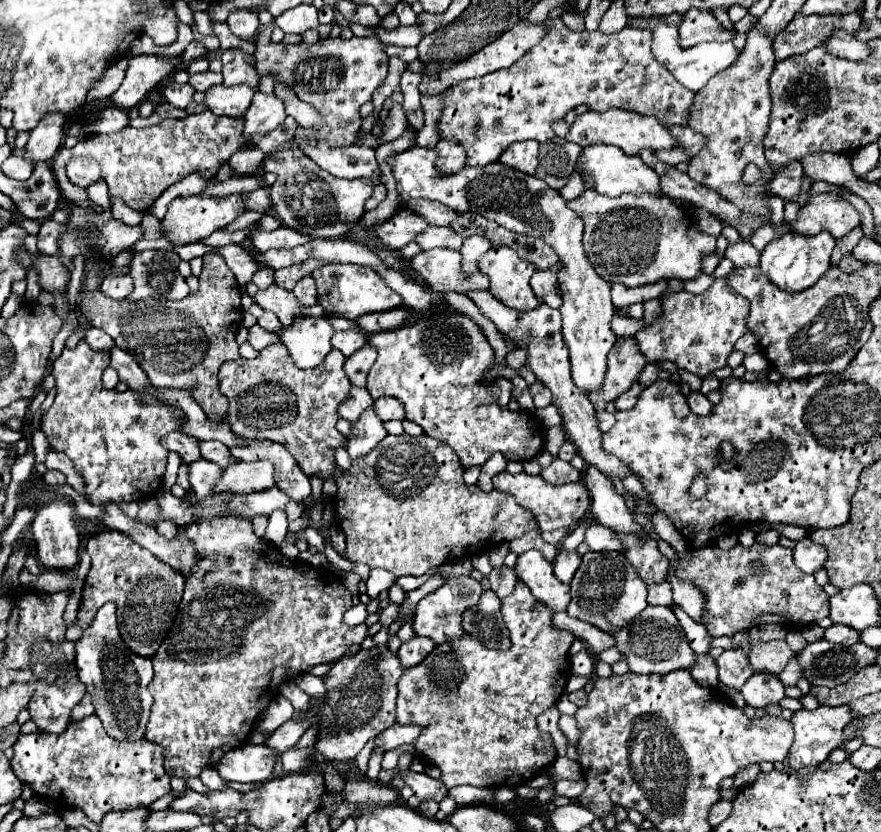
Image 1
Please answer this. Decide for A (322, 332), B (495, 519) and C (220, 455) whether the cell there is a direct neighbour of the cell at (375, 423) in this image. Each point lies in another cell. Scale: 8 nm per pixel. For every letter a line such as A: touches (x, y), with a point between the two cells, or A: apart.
A: apart
B: touches (371, 450)
C: apart

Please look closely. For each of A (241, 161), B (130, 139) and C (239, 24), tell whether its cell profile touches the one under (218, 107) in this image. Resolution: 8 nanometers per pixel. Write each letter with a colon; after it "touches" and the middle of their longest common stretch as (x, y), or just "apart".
A: apart
B: touches (224, 115)
C: apart

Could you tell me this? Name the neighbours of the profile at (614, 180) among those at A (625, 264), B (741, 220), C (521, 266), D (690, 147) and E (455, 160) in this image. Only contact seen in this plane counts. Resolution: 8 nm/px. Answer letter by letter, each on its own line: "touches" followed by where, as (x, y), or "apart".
A: touches (622, 193)
B: touches (659, 184)
C: apart
D: apart
E: apart

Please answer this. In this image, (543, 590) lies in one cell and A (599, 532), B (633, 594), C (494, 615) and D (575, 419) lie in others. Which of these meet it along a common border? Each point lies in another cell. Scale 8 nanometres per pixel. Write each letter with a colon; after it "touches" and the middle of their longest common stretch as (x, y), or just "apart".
A: apart
B: touches (570, 598)
C: apart
D: apart

